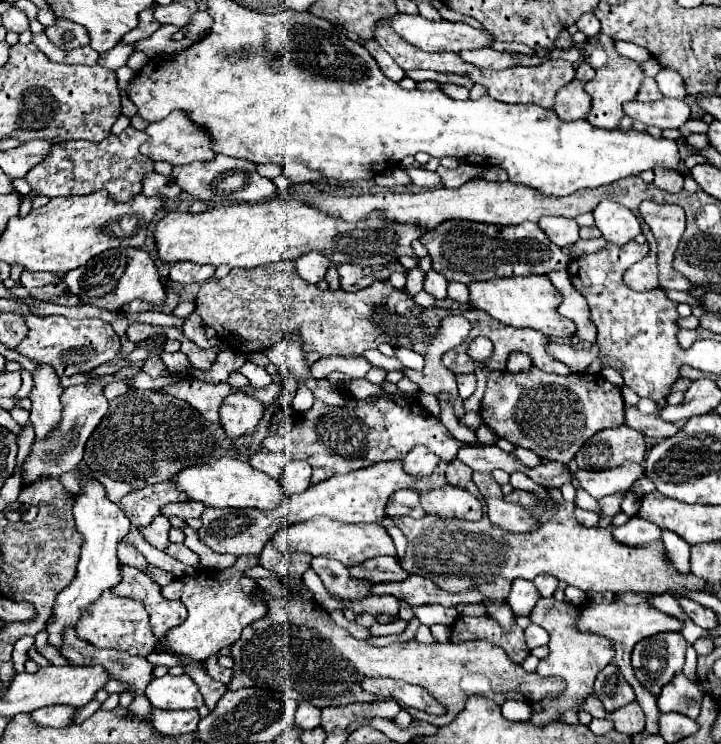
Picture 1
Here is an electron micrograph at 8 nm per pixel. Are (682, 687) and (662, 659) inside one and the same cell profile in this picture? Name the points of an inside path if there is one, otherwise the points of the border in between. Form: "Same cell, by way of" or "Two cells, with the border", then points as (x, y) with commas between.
Two cells, with the border (657, 697), (660, 695), (660, 692), (664, 689), (664, 686), (667, 686), (678, 674), (682, 673)

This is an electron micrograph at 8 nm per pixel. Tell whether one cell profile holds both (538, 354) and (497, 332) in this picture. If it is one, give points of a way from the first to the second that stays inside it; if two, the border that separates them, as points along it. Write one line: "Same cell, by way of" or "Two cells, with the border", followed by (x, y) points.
Same cell, by way of (517, 343)

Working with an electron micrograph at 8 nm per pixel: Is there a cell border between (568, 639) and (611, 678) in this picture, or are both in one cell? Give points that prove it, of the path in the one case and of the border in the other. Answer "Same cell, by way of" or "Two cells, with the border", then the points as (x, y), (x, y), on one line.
Two cells, with the border (593, 693), (593, 687), (594, 682), (596, 681), (596, 676), (598, 676), (598, 674), (606, 666), (608, 666), (608, 664), (613, 663)

